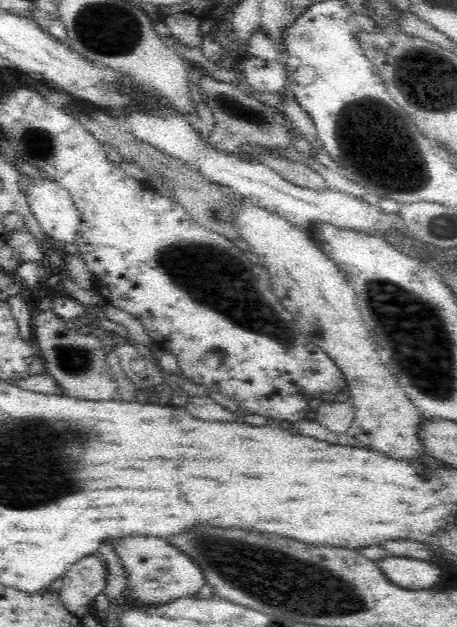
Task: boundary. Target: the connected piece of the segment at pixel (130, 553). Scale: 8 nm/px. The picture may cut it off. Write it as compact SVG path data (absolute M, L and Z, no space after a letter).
M128 535L112 544L127 575L124 598L133 607L171 604L172 601L198 593L198 589L204 585L204 573L200 567L190 561L188 555L180 553L176 547L170 547L170 543L162 537Z

